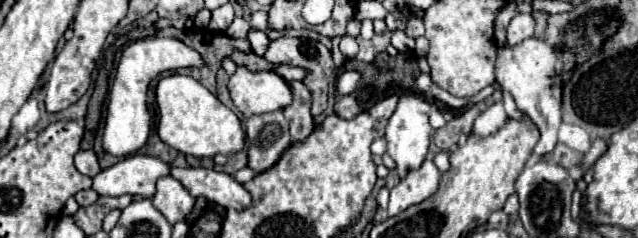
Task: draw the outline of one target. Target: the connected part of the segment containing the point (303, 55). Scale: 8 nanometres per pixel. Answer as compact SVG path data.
M278 38L272 40L266 56L272 64L302 66L308 70L304 84L312 92L312 116L320 116L328 106L328 86L334 74L332 54L320 42L308 38Z

